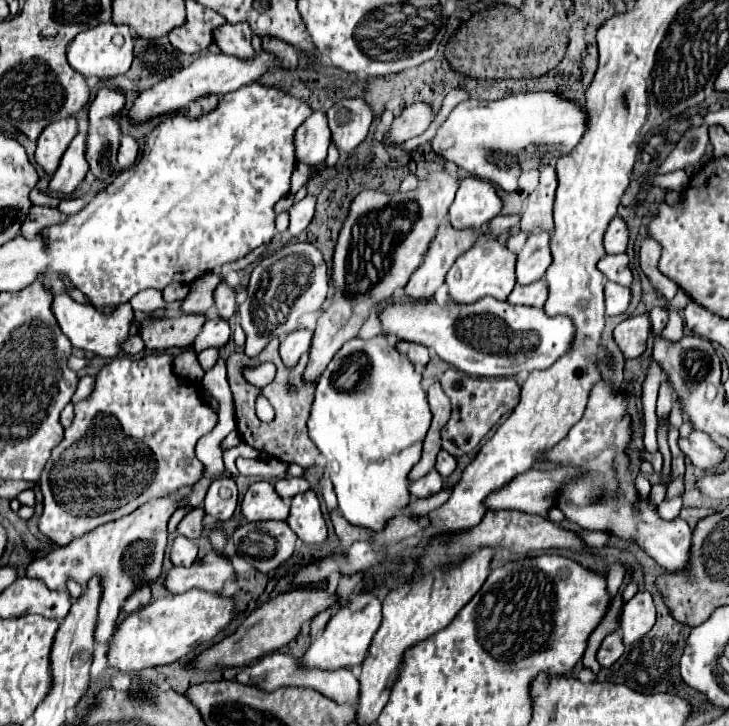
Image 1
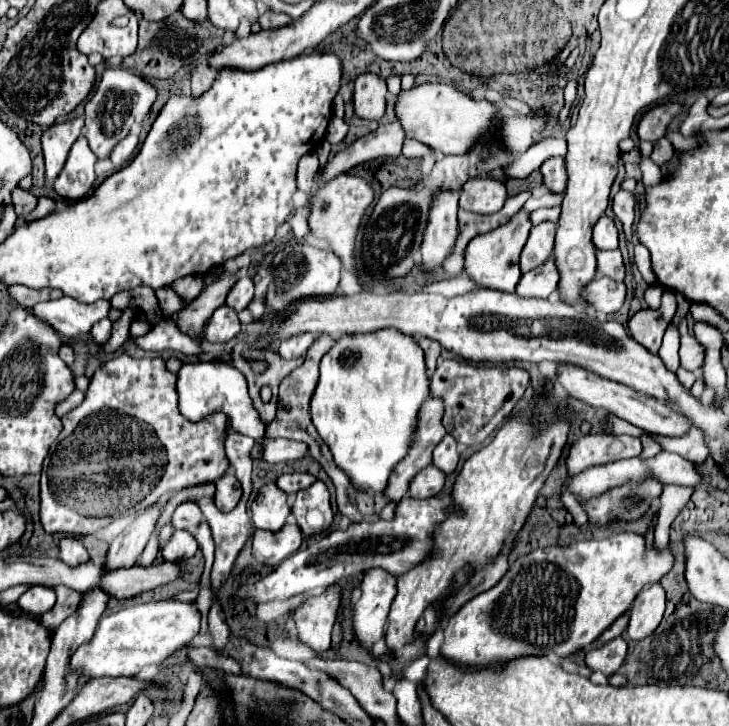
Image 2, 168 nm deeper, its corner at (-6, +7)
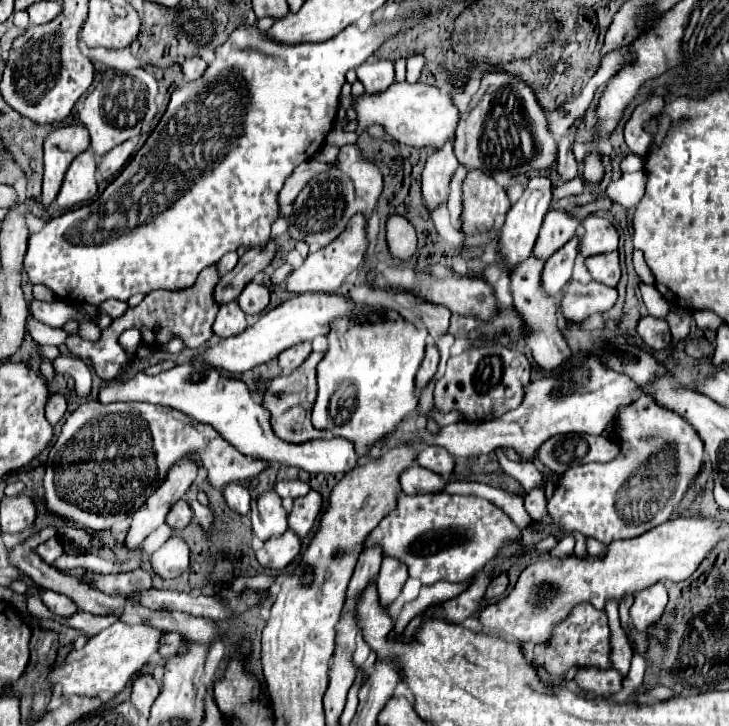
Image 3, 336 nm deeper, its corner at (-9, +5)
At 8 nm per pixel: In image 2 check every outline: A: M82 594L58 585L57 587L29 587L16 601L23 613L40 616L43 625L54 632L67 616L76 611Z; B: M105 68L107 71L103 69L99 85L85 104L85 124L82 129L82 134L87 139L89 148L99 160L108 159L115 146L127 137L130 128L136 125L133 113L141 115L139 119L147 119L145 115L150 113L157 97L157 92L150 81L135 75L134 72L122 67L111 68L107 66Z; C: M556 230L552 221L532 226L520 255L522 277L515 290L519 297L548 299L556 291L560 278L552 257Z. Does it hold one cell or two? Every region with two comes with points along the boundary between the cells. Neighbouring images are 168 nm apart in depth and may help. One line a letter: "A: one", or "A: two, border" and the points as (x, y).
A: two, border (52, 588), (56, 595), (56, 601), (49, 610), (40, 616)
B: one
C: two, border (551, 255), (545, 262), (522, 273)

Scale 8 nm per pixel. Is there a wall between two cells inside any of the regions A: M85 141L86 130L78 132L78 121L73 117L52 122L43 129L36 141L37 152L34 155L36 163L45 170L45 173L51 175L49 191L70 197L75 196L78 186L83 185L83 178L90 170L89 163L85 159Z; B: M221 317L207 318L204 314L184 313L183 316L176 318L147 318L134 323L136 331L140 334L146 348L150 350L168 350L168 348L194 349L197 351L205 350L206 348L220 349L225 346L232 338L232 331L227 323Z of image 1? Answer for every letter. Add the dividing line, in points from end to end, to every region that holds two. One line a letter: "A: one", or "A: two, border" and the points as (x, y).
A: two, border (78, 132), (70, 140), (62, 153), (56, 169), (51, 175)
B: two, border (207, 318), (192, 341), (191, 347)

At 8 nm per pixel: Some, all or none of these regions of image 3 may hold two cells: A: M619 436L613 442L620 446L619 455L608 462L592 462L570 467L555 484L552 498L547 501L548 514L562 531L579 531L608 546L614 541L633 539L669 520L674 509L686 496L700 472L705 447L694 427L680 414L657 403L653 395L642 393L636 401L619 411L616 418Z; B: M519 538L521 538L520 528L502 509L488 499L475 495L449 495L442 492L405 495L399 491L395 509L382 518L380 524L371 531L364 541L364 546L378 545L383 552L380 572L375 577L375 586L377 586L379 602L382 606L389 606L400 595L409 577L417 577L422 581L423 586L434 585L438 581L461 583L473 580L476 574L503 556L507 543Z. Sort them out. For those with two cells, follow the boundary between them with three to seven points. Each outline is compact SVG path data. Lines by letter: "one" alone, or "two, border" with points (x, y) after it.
A: one
B: two, border (383, 556), (397, 558), (406, 566), (409, 576)

